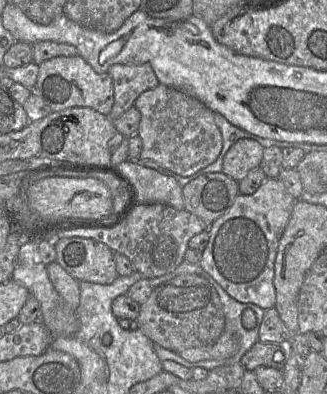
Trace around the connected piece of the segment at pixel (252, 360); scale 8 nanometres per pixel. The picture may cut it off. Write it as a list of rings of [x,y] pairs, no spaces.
[[[257,341],[241,358],[240,364],[246,371],[254,371],[260,366],[271,367],[282,370],[292,353],[292,347],[288,341],[282,343],[263,343]]]

